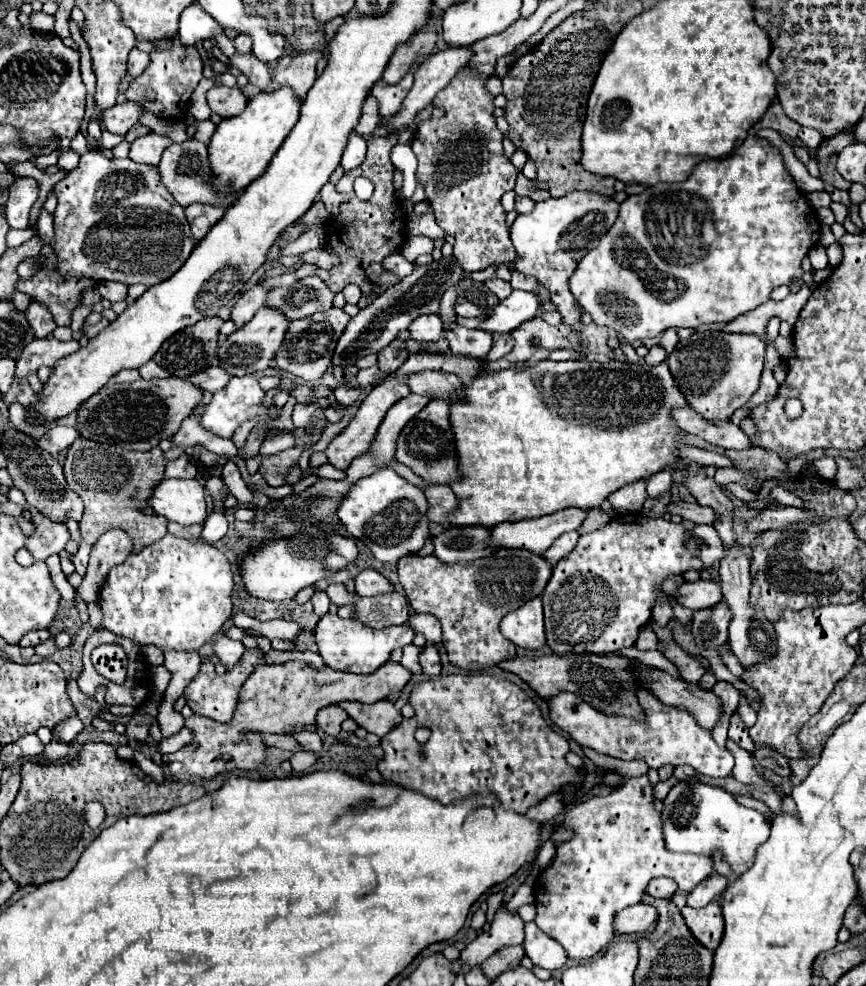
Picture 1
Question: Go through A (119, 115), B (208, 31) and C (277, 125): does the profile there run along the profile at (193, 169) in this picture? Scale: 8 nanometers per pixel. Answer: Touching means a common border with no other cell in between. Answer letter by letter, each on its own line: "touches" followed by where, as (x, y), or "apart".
A: apart
B: apart
C: touches (213, 175)

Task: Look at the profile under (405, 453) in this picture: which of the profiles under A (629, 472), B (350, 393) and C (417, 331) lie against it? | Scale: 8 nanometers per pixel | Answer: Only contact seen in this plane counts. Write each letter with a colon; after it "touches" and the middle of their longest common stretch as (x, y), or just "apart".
A: touches (455, 445)
B: apart
C: apart

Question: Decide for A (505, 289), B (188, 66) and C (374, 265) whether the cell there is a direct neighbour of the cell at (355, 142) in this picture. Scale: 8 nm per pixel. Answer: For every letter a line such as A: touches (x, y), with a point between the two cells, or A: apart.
A: apart
B: apart
C: touches (364, 158)

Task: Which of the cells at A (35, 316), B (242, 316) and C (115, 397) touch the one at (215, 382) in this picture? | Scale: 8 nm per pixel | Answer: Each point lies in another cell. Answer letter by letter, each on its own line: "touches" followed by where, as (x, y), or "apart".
A: apart
B: apart
C: touches (195, 385)

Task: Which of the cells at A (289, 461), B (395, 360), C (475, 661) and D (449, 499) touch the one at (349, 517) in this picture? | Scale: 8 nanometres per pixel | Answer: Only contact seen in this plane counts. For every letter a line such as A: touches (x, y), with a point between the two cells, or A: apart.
A: apart
B: apart
C: touches (405, 555)
D: touches (429, 505)

